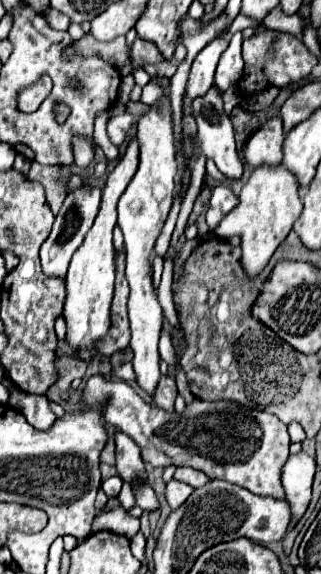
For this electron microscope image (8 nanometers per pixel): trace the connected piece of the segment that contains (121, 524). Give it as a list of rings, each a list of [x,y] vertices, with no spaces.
[[[119,508],[119,510],[111,510],[107,514],[95,516],[91,532],[99,532],[99,530],[111,530],[115,534],[123,534],[123,536],[131,538],[139,532],[139,520],[131,518],[129,514],[125,514],[125,510]]]

